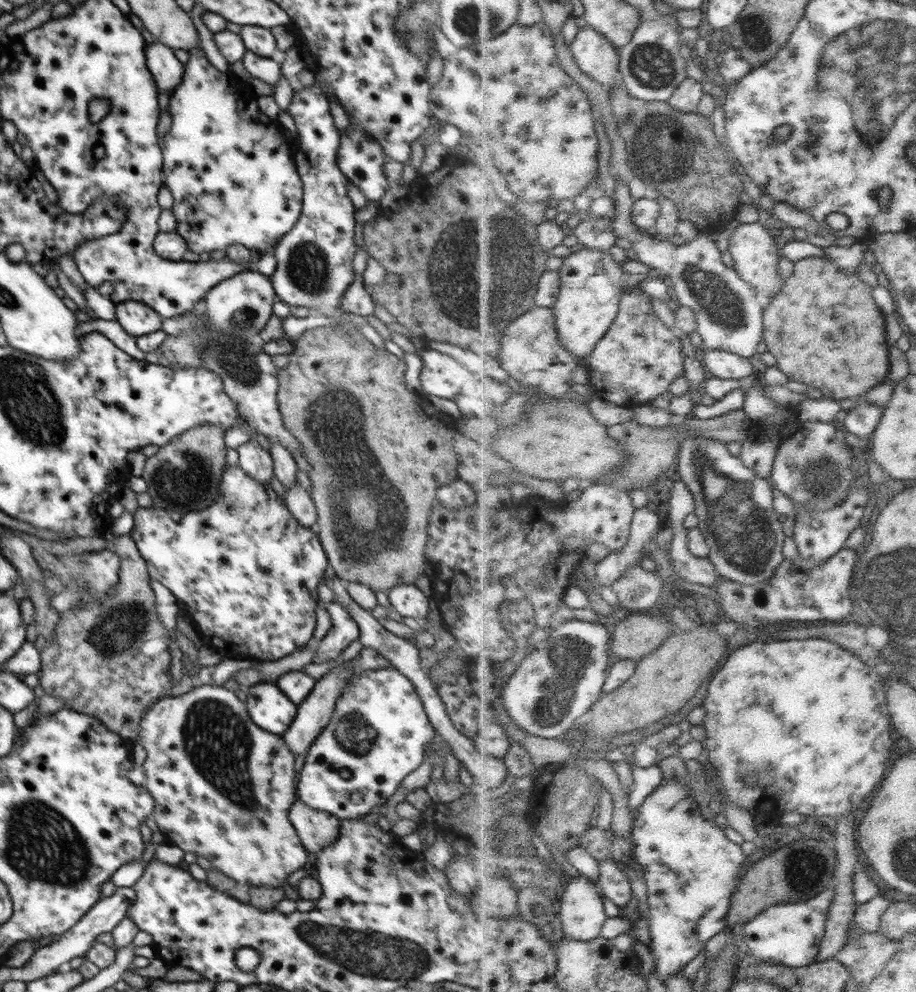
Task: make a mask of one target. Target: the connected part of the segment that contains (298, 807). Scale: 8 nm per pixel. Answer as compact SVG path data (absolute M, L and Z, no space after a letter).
M299 798L290 805L288 817L308 852L318 854L322 848L332 845L340 835L340 821L336 816L315 810Z

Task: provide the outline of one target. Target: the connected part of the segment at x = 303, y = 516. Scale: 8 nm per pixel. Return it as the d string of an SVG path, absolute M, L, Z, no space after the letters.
M294 484L292 488L285 488L285 505L292 512L292 516L298 520L300 526L316 531L318 515L311 494L300 484Z

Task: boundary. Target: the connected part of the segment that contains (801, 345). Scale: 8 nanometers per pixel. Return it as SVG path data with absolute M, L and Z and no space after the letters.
M810 256L796 261L796 273L792 278L788 278L782 286L783 290L779 296L775 297L769 310L765 310L765 342L767 350L778 362L778 367L792 380L808 384L812 388L820 389L826 397L832 397L841 401L843 398L860 397L870 389L886 381L891 375L891 343L889 342L888 318L885 310L876 301L875 288L872 288L868 282L864 282L858 274L851 274L846 268L832 259L821 258L820 256Z

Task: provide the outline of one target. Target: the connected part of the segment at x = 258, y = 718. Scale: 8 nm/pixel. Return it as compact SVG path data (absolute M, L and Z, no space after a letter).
M259 682L244 690L244 701L254 724L269 735L272 732L282 737L296 716L297 704L278 688L276 682Z

